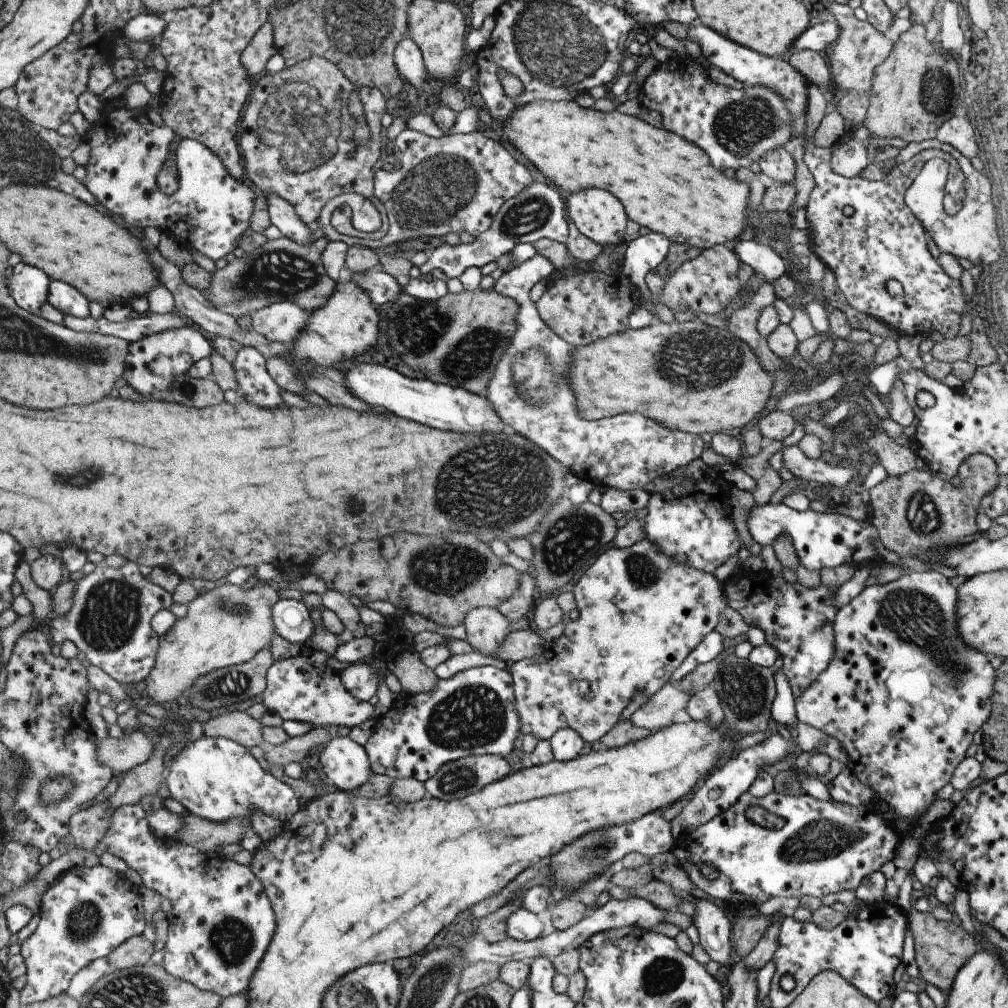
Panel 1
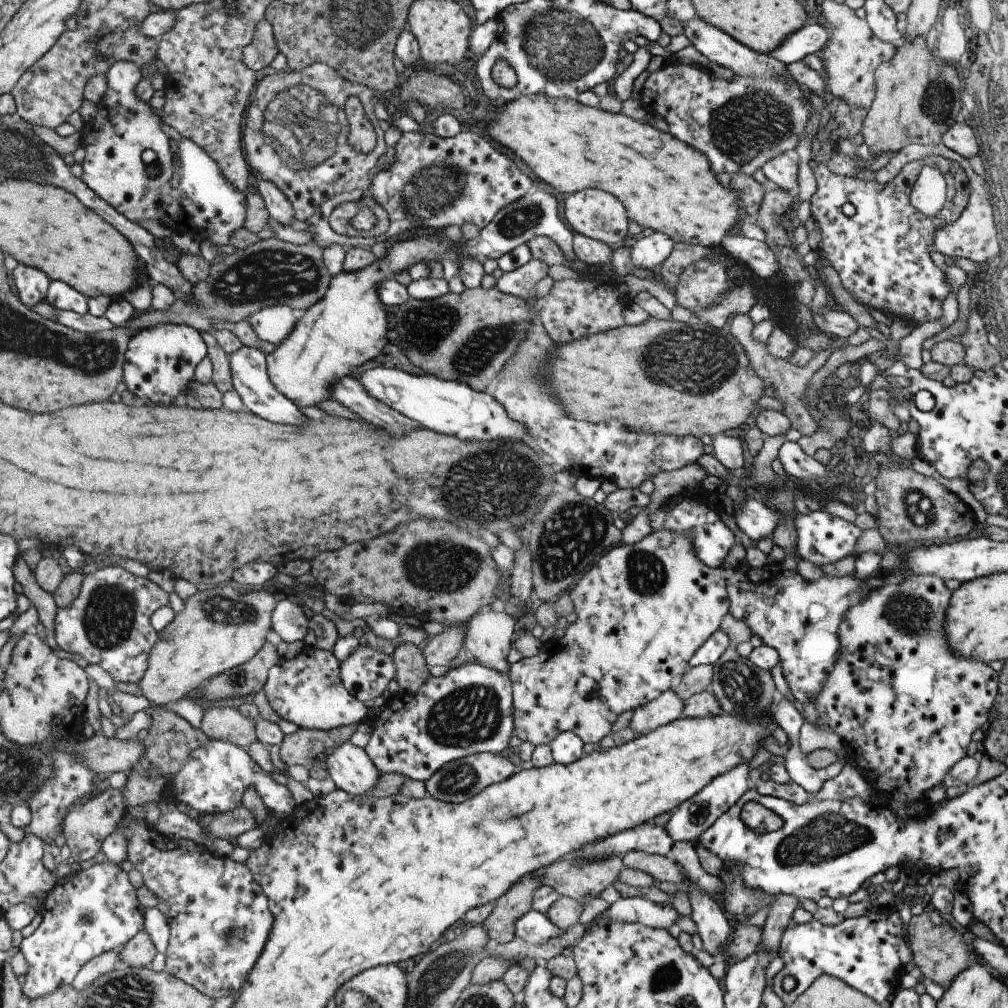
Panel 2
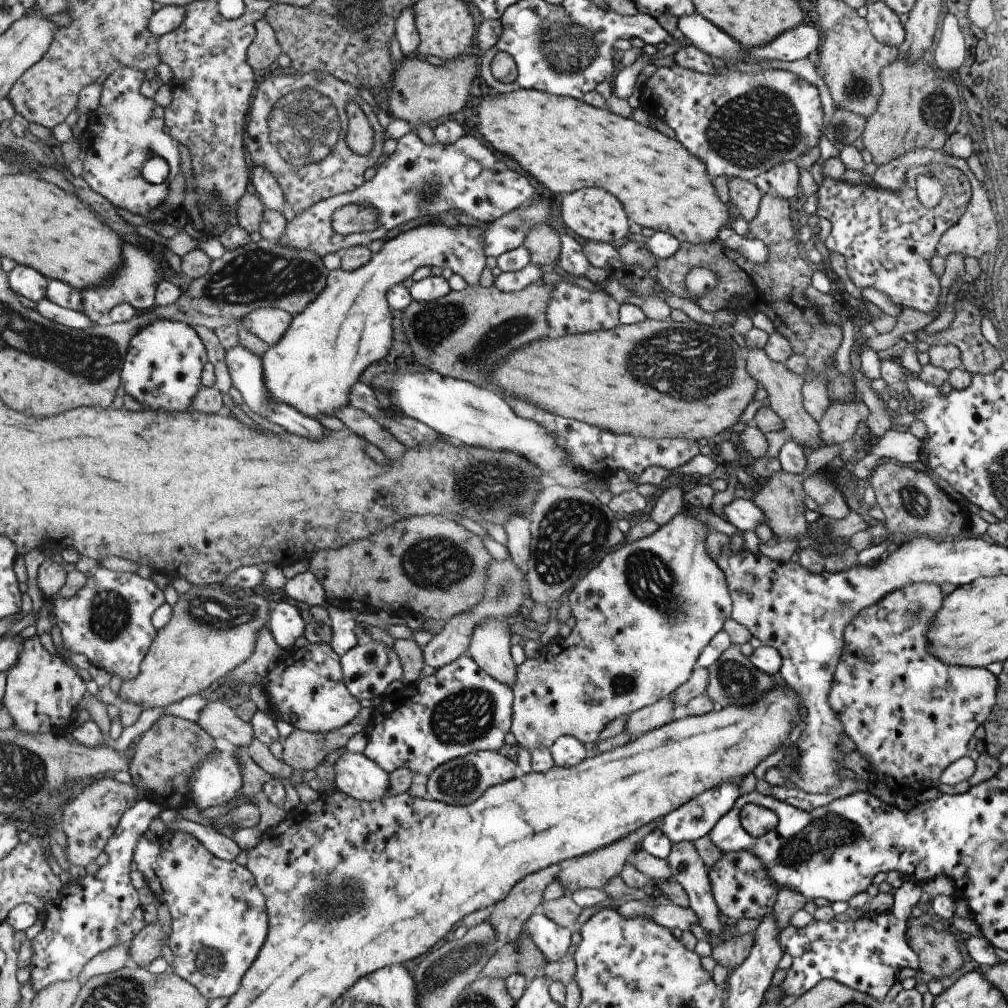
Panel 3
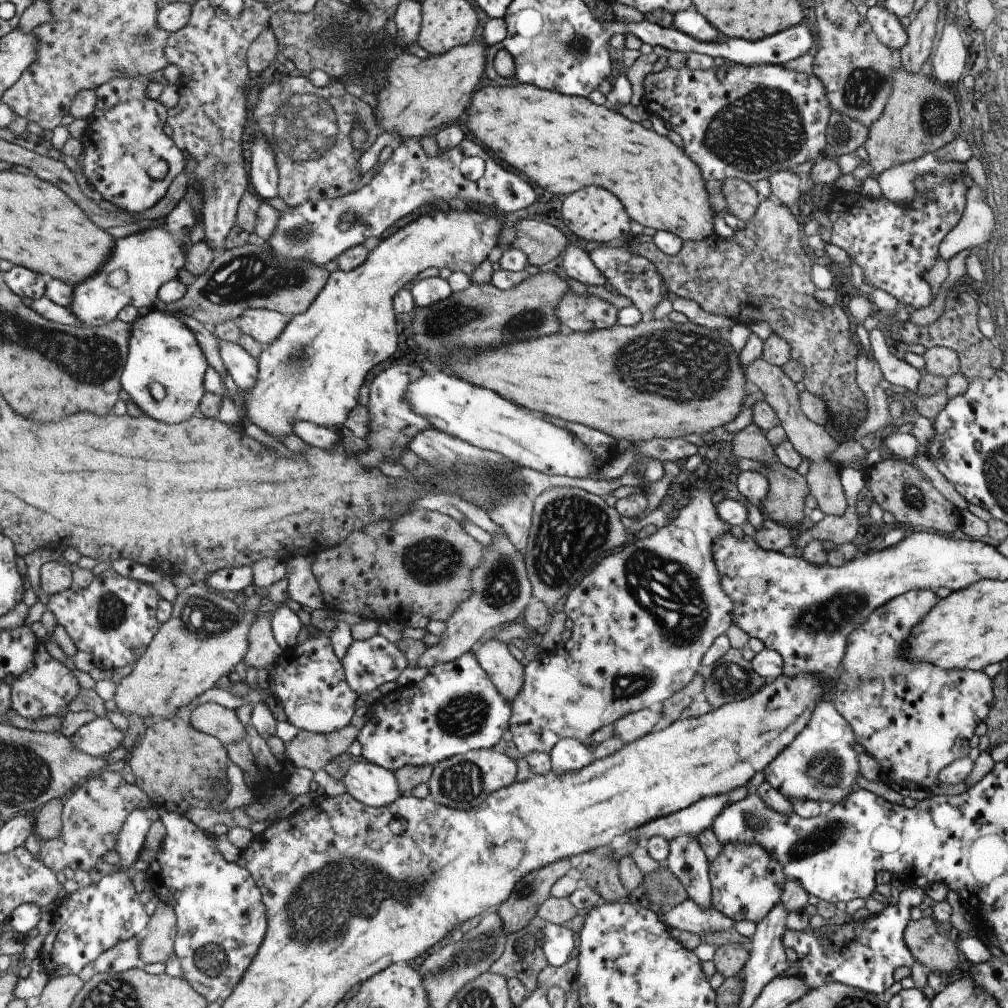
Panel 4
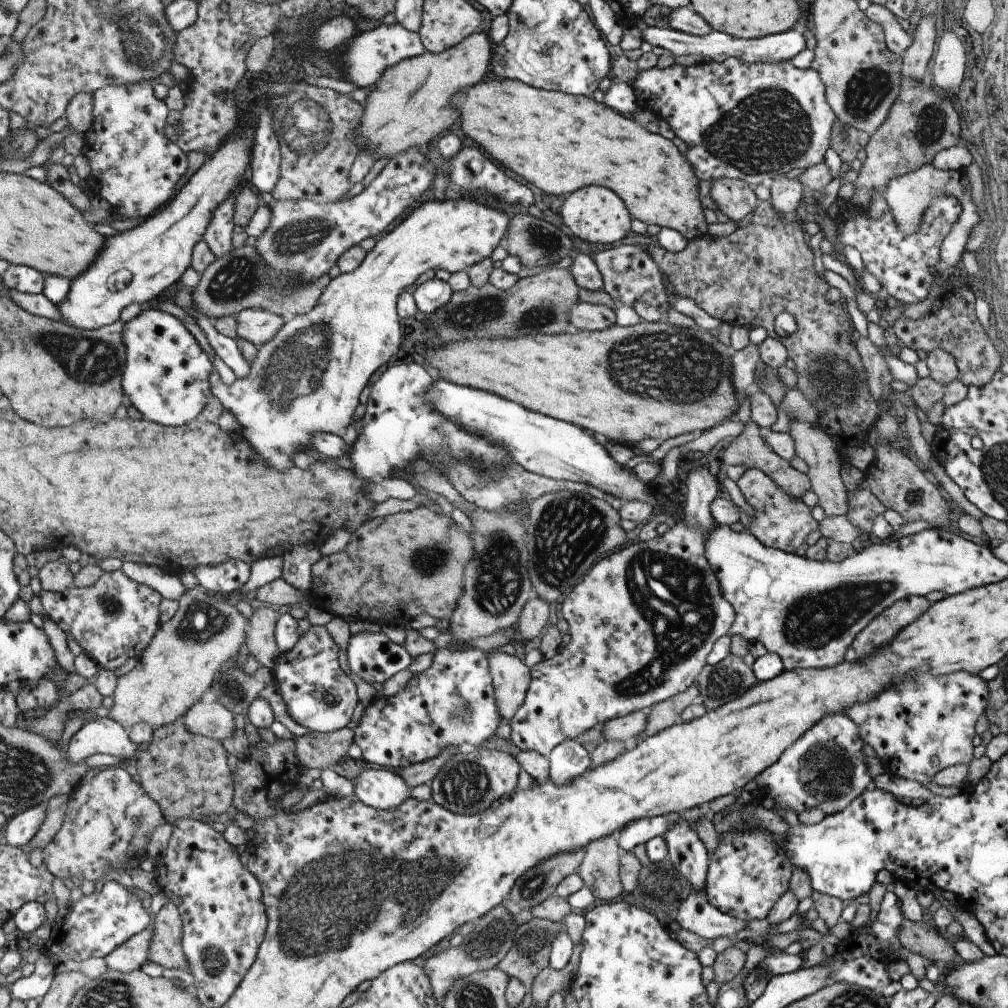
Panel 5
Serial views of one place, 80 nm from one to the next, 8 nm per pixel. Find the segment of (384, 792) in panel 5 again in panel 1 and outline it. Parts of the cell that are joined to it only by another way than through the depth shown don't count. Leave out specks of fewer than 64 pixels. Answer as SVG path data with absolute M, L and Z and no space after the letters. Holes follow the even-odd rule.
M347 736L333 737L322 749L319 749L317 757L327 782L340 791L354 791L358 787L363 786L366 780L373 774L365 747L357 745Z

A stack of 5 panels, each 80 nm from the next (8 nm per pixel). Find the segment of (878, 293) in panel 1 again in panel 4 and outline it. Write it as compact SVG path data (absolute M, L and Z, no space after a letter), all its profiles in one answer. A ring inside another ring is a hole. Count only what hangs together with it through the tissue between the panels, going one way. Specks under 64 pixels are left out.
M946 175L945 177L941 177L941 182L932 190L932 197L928 195L921 194L913 201L910 201L907 205L896 205L895 203L889 202L885 197L881 196L879 200L872 201L865 196L861 196L858 194L855 186L846 186L840 185L835 192L836 195L832 198L829 205L823 210L823 212L827 213L827 216L832 224L831 237L829 240L829 245L833 244L835 247L844 250L846 254L859 265L863 272L863 282L872 284L875 288L880 288L887 292L887 294L891 294L895 300L899 303L900 306L913 306L915 309L922 309L923 307L929 306L931 301L931 288L929 284L923 279L923 272L927 272L933 264L935 264L935 260L937 260L938 255L938 246L939 243L943 240L943 237L951 230L957 221L957 217L961 214L961 210L964 208L965 204L965 191L966 188L962 184L961 179L959 179L956 175L953 177L949 177Z

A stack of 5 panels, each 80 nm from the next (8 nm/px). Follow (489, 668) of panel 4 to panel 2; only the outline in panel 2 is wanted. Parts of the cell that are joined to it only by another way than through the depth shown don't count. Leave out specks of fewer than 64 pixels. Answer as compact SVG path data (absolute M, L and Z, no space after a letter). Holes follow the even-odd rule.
M485 608L467 621L464 652L484 667L507 674L507 653L513 642L515 619L501 609Z

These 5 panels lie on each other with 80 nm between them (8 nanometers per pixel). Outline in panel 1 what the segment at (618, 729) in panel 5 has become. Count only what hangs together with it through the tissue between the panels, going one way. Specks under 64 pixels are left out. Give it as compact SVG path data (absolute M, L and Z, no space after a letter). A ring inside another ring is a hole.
M673 681L667 682L630 716L629 722L650 733L669 726L682 717L691 694L679 690Z

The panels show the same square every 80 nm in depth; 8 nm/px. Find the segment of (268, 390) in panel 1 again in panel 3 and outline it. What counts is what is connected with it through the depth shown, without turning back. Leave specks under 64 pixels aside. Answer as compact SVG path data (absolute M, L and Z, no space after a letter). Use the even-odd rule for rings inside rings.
M239 344L235 348L232 348L232 350L227 351L226 361L230 368L234 386L239 390L245 404L247 404L250 410L261 415L268 421L285 426L287 430L291 430L293 434L299 434L303 438L311 438L311 440L323 438L323 426L317 420L303 416L297 409L289 405L276 403L274 400L271 400L264 383L262 356L255 354L252 350L248 350L248 348Z

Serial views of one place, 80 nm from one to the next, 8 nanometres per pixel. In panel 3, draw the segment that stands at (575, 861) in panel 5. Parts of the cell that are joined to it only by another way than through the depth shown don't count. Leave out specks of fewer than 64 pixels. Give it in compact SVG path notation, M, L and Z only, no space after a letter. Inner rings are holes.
M555 863L524 876L512 886L503 900L494 904L487 921L492 924L500 946L515 942L515 938L523 931L524 922L538 911L543 889L559 871L559 863Z

